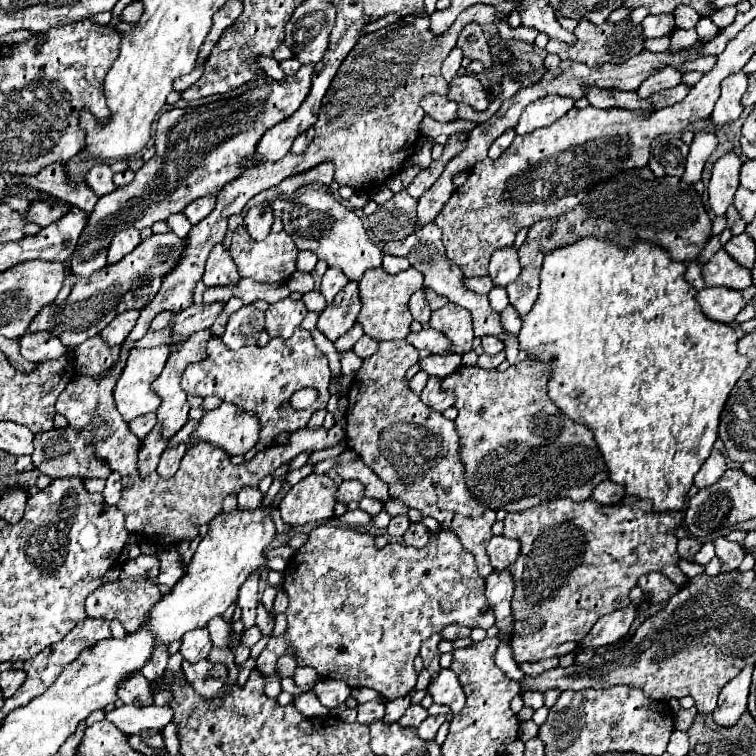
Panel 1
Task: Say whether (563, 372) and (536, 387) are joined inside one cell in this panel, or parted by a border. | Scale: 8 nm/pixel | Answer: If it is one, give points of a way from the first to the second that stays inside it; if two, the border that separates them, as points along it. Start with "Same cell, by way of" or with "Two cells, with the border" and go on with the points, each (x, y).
Two cells, with the border (527, 359), (543, 362), (543, 365), (546, 365), (548, 367), (547, 397), (550, 398), (550, 400), (565, 415), (570, 416)

